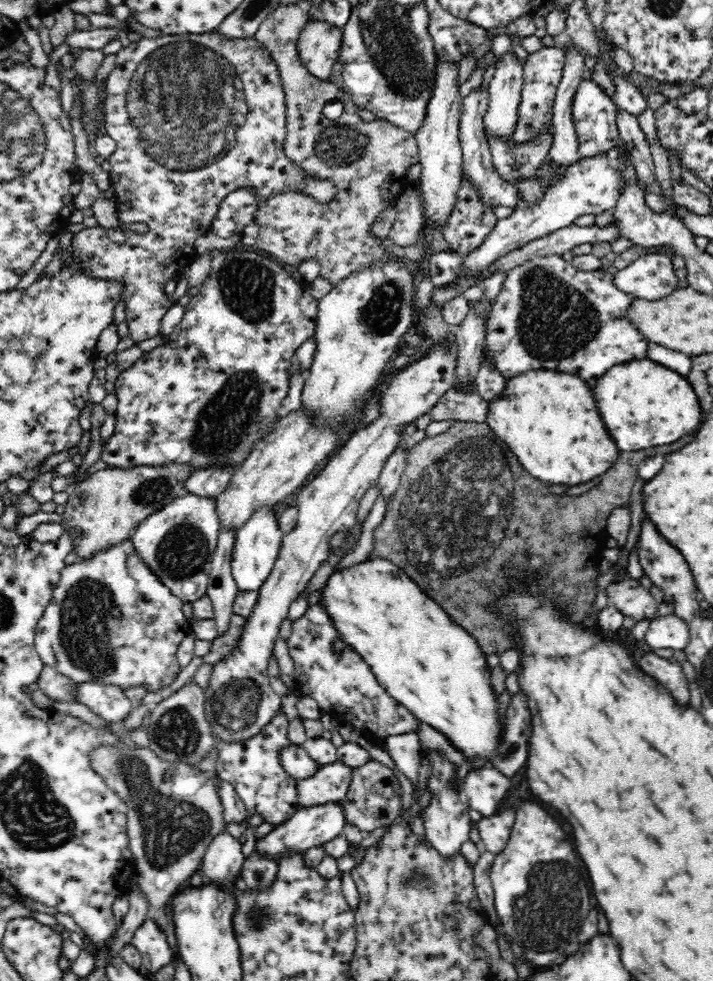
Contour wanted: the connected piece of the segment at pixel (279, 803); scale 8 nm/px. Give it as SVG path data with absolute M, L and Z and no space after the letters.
M278 711L258 734L248 740L227 744L215 737L214 747L218 751L217 776L232 784L252 816L259 814L264 823L274 827L286 823L301 808L297 780L283 770L281 763L281 751L291 744L288 740L288 724L284 711Z

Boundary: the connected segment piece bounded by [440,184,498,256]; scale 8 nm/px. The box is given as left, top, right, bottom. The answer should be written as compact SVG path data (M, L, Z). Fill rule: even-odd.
M464 184L458 190L458 200L446 226L440 229L446 242L450 244L446 251L464 256L471 253L493 231L497 222L492 208L481 202L477 190Z

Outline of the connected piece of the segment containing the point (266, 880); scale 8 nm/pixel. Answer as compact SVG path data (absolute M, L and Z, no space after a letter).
M252 852L244 859L241 874L242 884L248 890L270 888L278 876L278 865L270 855Z

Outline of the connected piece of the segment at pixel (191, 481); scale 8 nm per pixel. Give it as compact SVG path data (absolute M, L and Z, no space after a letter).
M218 466L198 468L192 471L190 478L186 479L185 489L194 496L215 498L226 490L235 470L236 468L219 468Z

